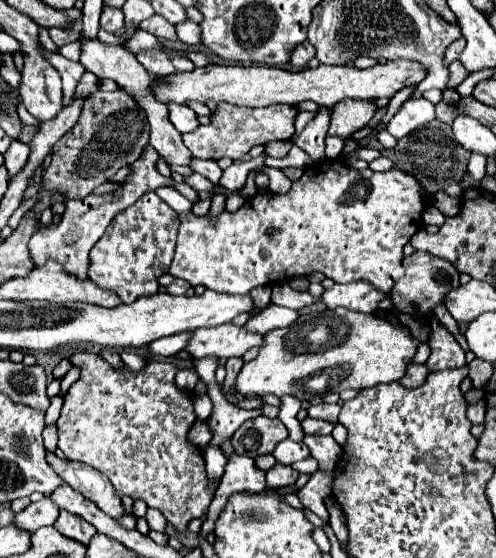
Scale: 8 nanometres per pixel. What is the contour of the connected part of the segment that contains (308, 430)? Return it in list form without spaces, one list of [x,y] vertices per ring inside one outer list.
[[[316,418],[302,420],[304,434],[330,434],[332,428],[334,428],[334,424],[326,422],[326,420],[316,420]]]

